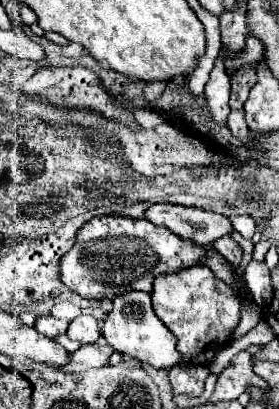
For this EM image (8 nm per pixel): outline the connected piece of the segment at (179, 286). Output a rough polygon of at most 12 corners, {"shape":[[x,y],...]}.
{"shape":[[207,265],[159,275],[153,311],[183,365],[207,365],[239,325],[235,291]]}

